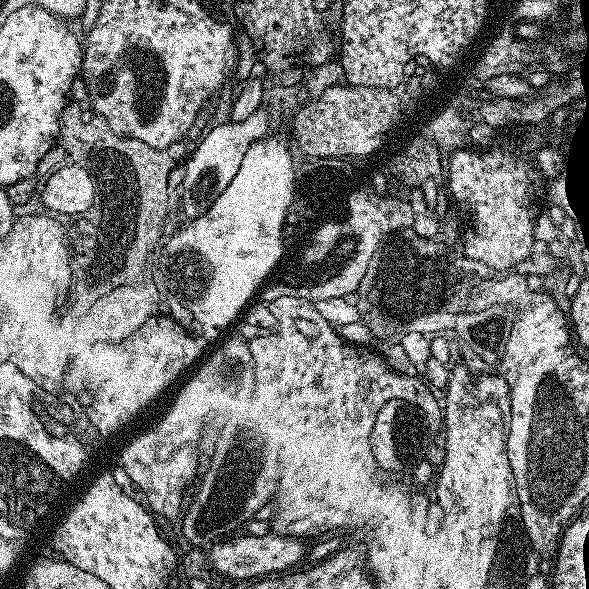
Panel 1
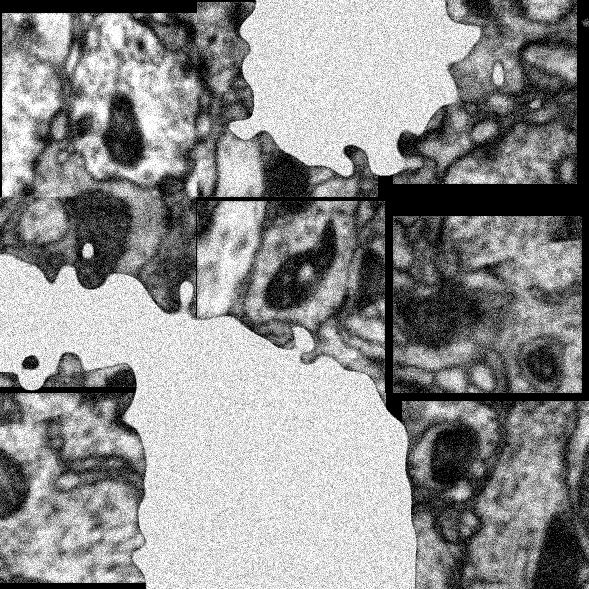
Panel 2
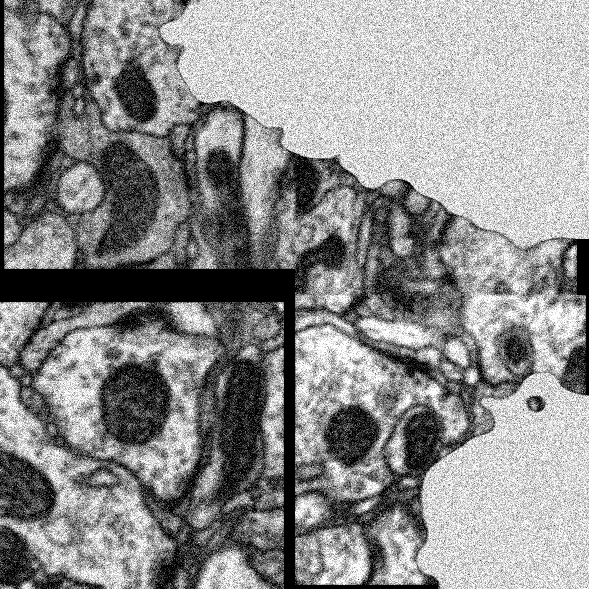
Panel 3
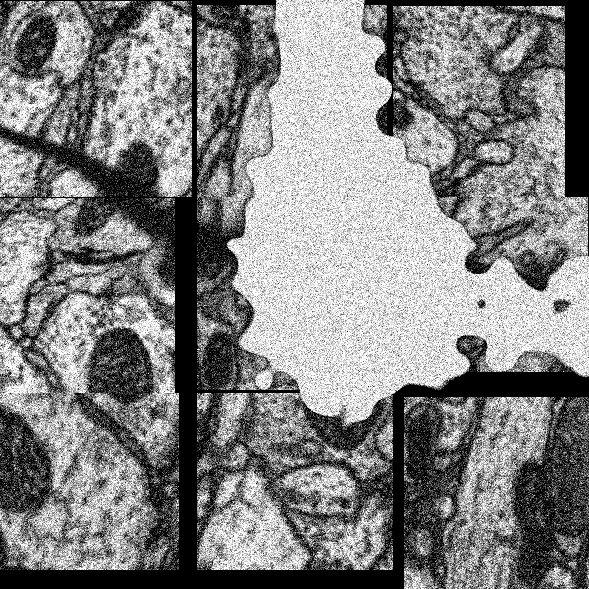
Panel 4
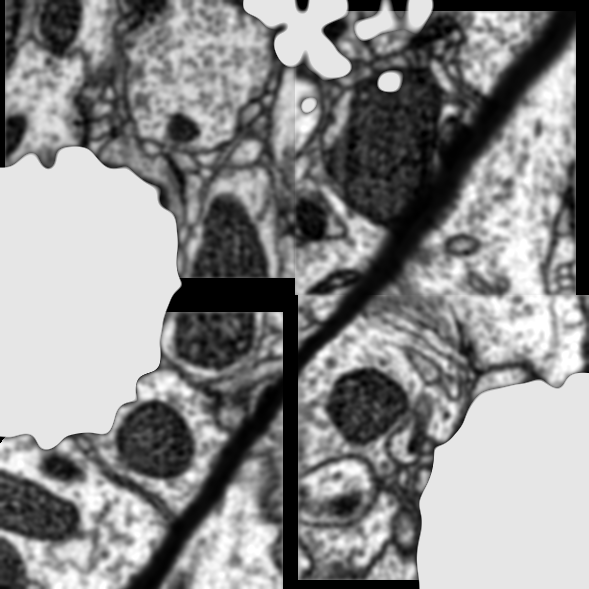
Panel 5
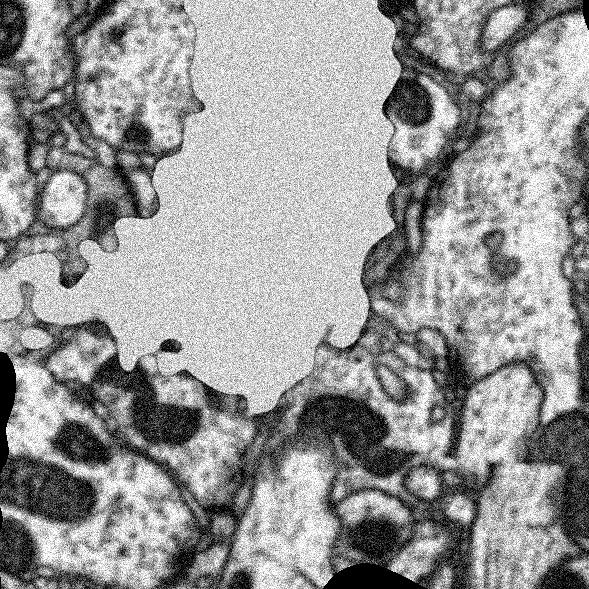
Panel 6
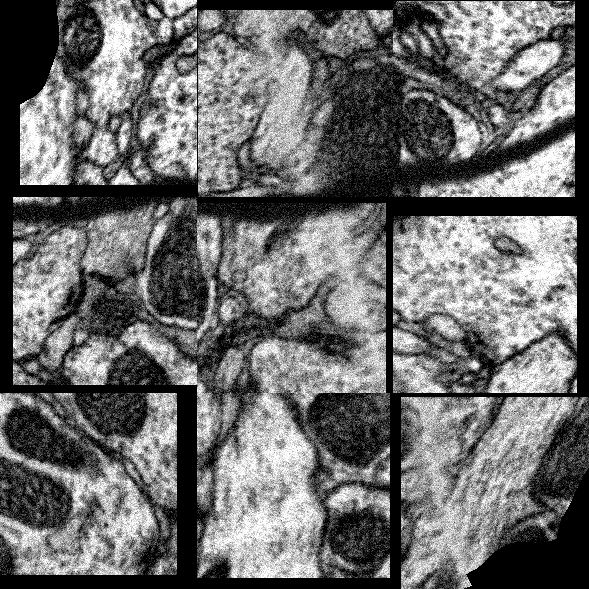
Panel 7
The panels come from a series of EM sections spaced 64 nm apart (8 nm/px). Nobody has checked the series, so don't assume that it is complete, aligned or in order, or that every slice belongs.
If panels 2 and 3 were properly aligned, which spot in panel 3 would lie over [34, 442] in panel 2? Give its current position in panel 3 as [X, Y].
[33, 442]

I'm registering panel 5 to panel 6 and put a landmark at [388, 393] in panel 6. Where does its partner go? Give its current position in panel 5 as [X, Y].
[414, 370]

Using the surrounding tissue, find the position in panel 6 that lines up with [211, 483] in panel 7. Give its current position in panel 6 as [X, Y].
[244, 488]

